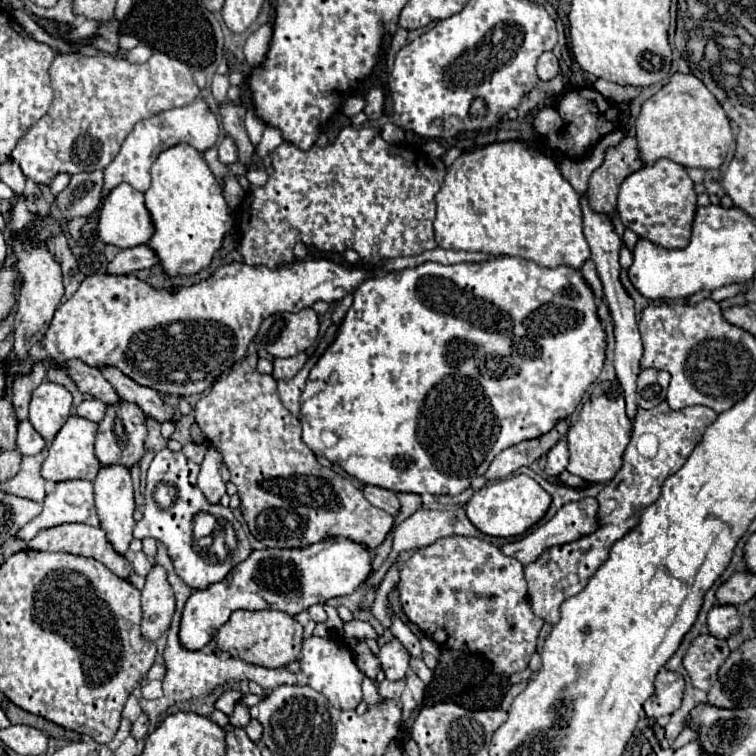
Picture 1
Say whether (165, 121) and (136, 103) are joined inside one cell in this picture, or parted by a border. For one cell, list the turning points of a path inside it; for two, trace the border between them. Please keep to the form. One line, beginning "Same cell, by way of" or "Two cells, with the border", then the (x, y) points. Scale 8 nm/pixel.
Two cells, with the border (103, 171), (116, 158), (124, 140), (138, 122), (172, 108), (188, 106), (188, 104), (191, 104), (199, 97)

